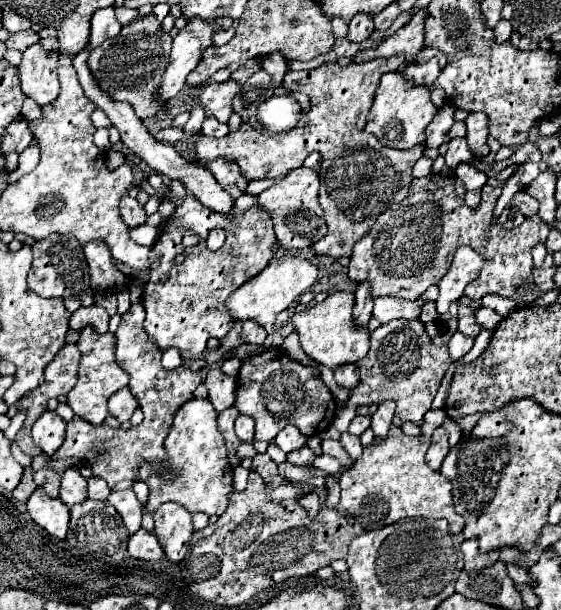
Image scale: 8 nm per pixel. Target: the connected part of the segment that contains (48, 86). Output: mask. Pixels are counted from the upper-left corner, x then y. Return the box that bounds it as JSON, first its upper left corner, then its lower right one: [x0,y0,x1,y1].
[19,40,59,106]

